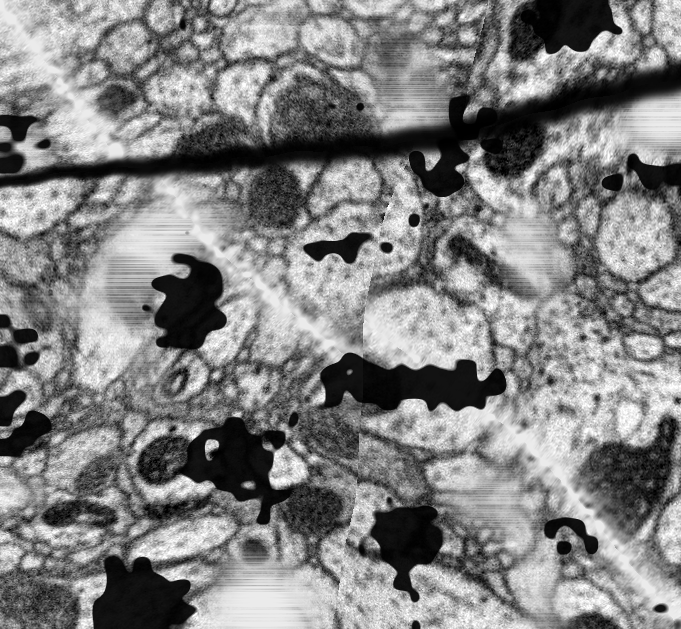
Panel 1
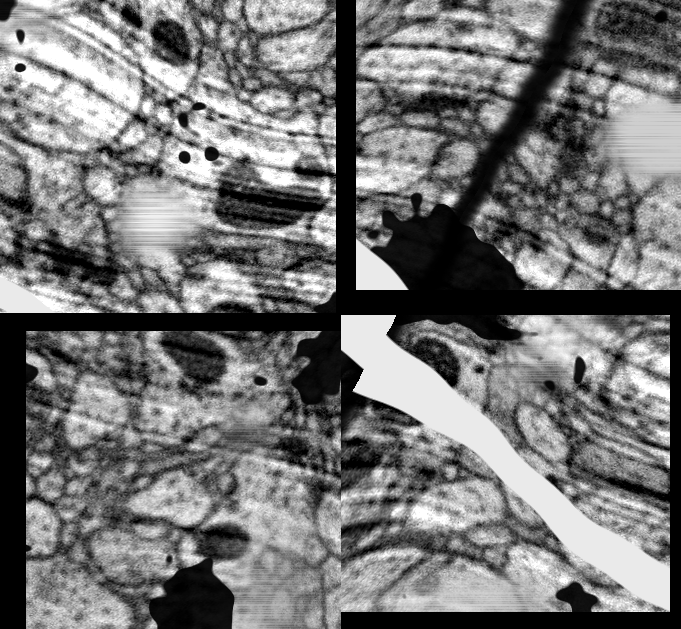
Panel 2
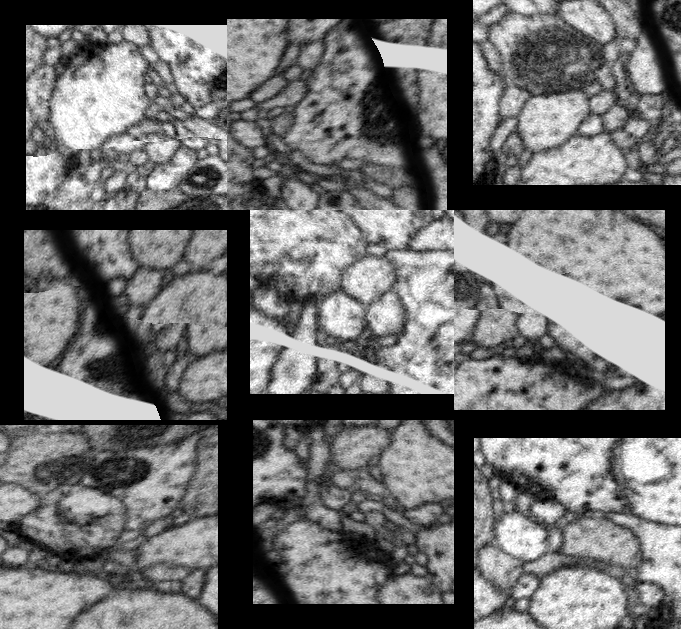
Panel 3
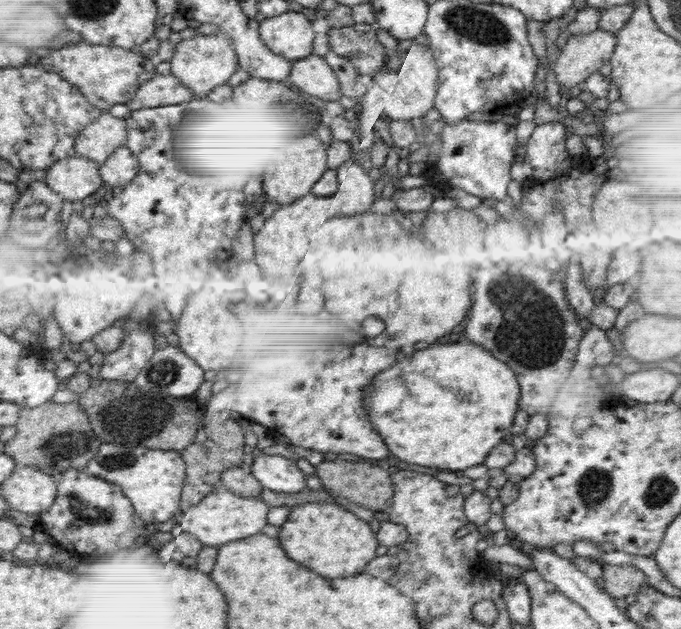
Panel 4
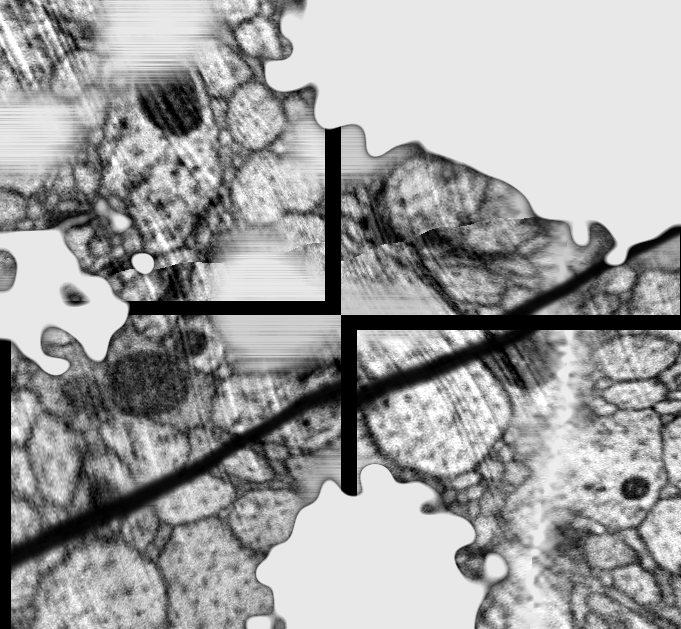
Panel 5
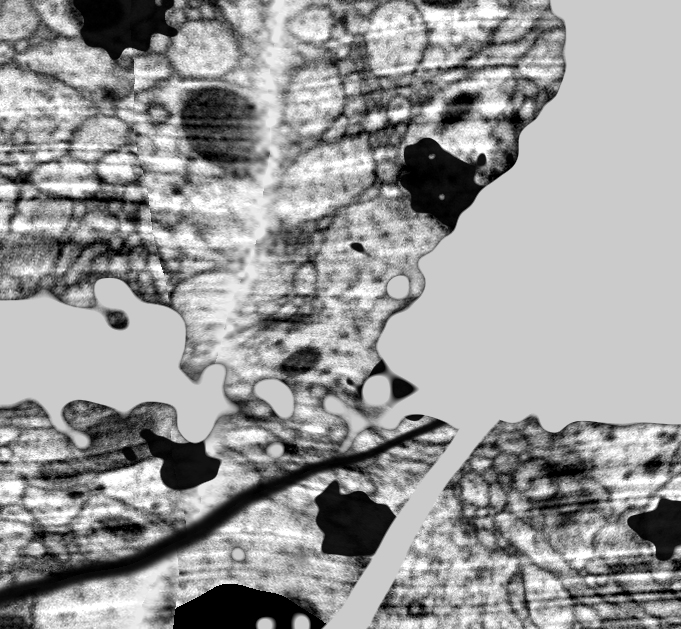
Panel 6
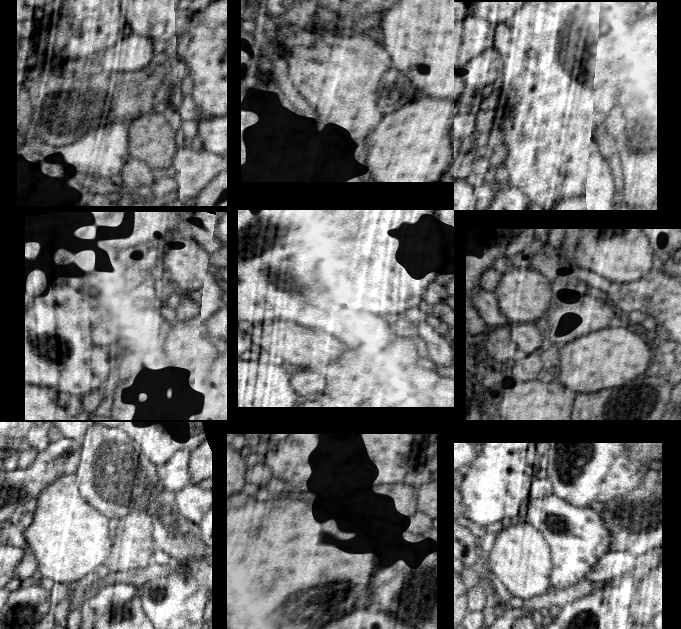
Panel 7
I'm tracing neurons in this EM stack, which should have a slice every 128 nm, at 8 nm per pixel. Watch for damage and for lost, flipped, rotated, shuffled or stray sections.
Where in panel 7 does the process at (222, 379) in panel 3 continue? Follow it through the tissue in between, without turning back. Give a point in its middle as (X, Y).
(535, 409)

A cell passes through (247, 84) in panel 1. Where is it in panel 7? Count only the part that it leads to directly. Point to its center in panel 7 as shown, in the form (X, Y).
(504, 6)

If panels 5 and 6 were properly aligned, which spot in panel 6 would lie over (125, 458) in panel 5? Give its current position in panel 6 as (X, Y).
(107, 497)

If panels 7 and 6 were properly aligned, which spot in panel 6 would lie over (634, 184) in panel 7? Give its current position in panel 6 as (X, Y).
(272, 274)

